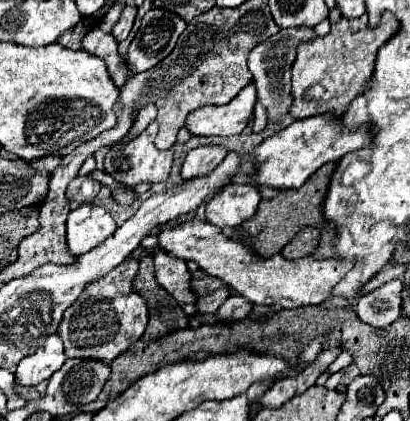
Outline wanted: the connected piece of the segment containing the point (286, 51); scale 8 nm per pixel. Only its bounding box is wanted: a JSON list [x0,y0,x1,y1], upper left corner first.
[248,27,314,123]

